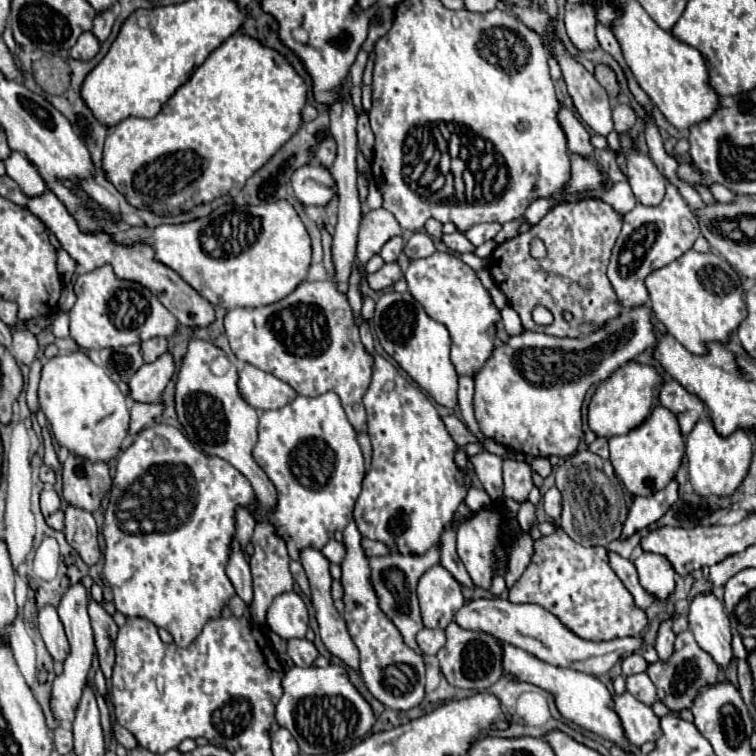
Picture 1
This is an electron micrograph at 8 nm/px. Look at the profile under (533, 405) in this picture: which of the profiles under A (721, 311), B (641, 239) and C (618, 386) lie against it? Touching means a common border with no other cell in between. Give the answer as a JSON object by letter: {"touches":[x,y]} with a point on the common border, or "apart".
{"A":{"touches":[652,313]},"B":{"touches":[636,305]},"C":{"touches":[616,370]}}

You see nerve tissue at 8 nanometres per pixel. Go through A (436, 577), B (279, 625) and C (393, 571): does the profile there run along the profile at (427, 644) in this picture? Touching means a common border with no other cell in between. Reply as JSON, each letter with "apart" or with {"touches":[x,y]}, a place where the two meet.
{"A":{"touches":[434,628]},"B":"apart","C":{"touches":[416,640]}}

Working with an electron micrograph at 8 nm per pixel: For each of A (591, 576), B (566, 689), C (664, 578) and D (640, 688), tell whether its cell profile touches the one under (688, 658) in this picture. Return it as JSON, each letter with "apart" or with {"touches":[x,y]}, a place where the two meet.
{"A":"apart","B":"apart","C":"apart","D":{"touches":[653,684]}}

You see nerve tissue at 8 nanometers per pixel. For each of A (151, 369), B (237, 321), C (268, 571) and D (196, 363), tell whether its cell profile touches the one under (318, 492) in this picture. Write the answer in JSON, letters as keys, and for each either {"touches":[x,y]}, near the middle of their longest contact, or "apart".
{"A":"apart","B":{"touches":[340,403]},"C":{"touches":[277,534]},"D":{"touches":[263,470]}}

